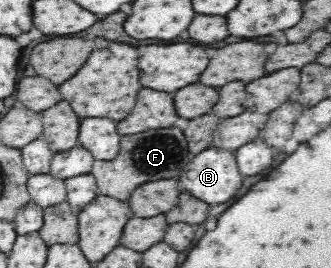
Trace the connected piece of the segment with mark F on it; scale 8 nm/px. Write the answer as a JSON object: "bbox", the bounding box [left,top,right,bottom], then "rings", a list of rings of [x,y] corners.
{"bbox":[91,128,195,200],"rings":[[[160,128],[160,130],[146,130],[138,134],[124,136],[120,140],[120,154],[109,161],[95,160],[91,173],[95,176],[97,190],[100,194],[122,198],[126,200],[132,190],[140,184],[162,180],[162,178],[176,178],[182,168],[194,158],[195,154],[188,150],[189,146],[183,130],[180,128]]]}

